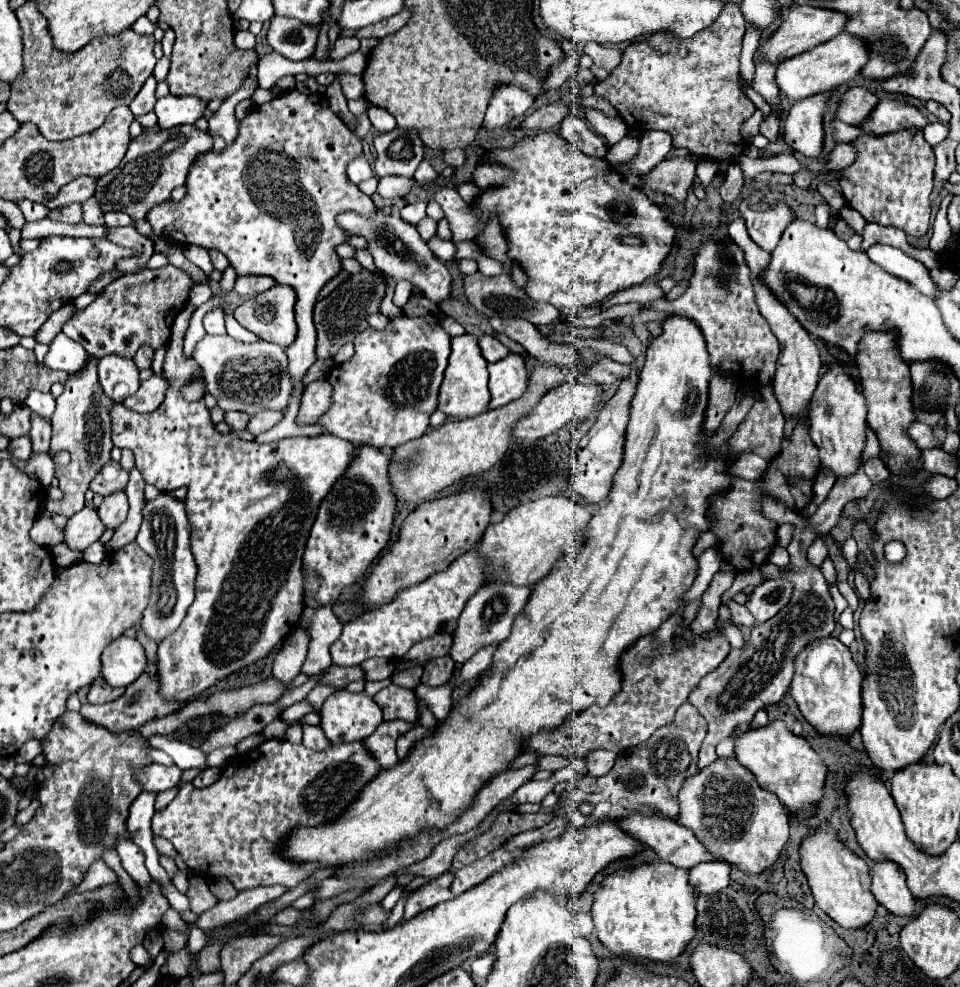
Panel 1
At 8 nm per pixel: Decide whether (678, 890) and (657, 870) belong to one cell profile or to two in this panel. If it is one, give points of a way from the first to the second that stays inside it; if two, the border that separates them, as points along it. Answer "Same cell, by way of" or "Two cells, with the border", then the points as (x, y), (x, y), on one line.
Same cell, by way of (670, 891)

